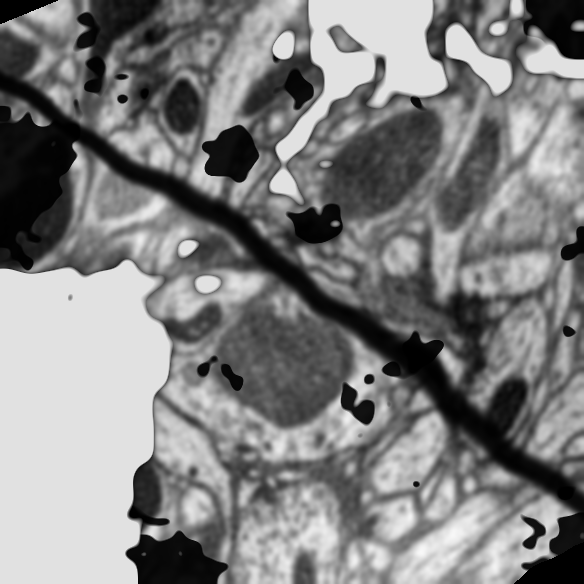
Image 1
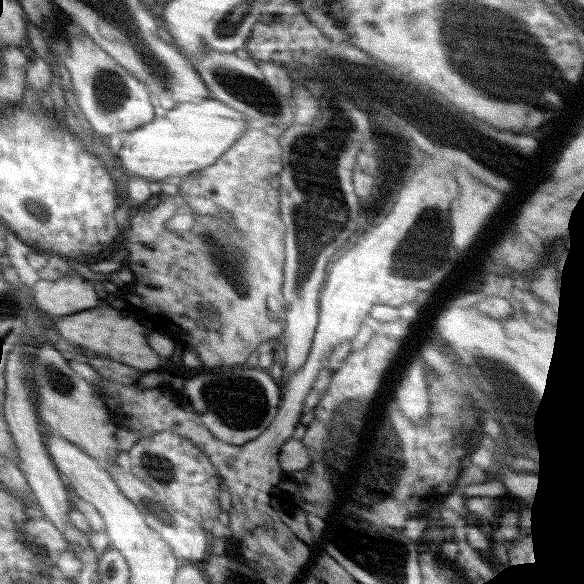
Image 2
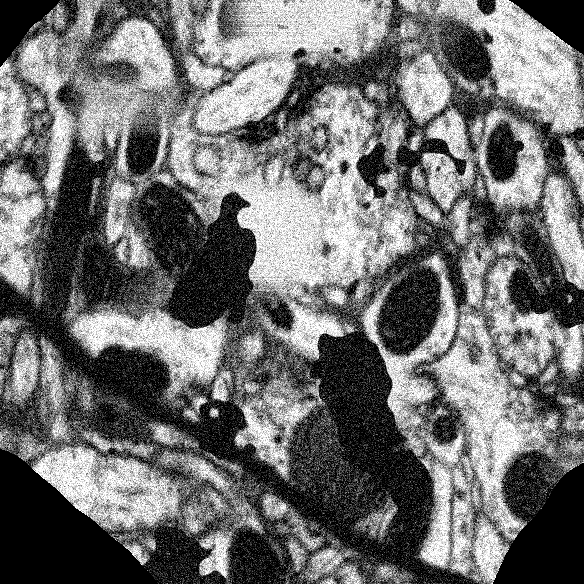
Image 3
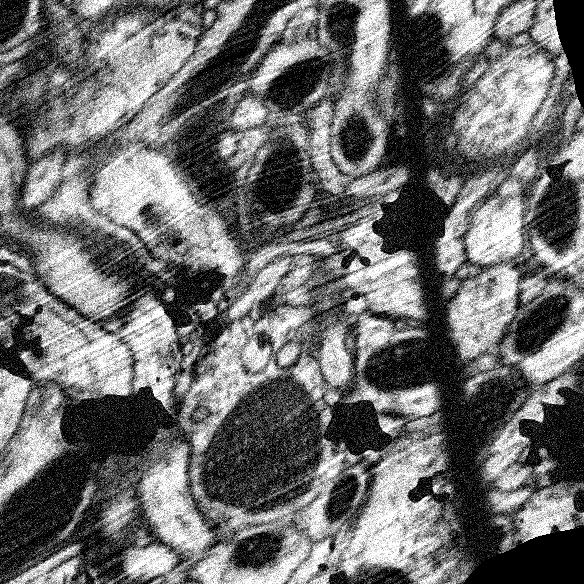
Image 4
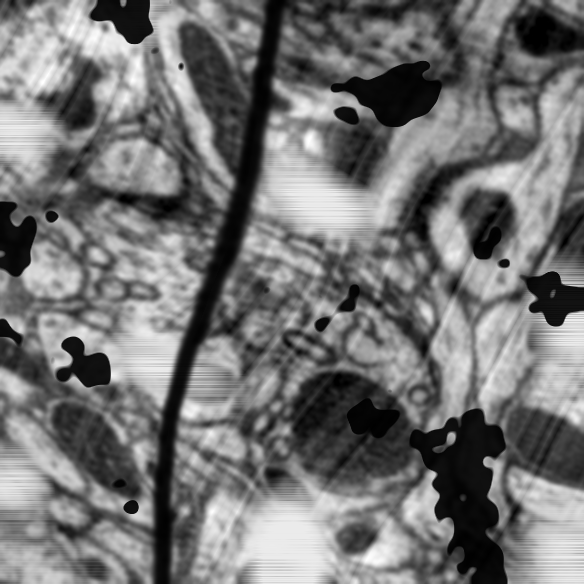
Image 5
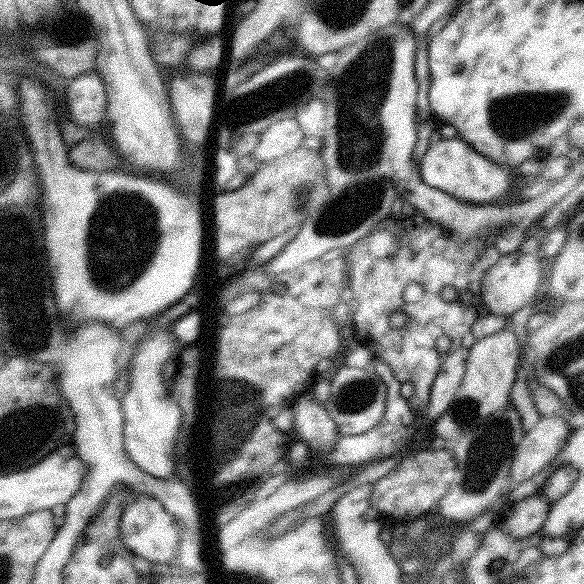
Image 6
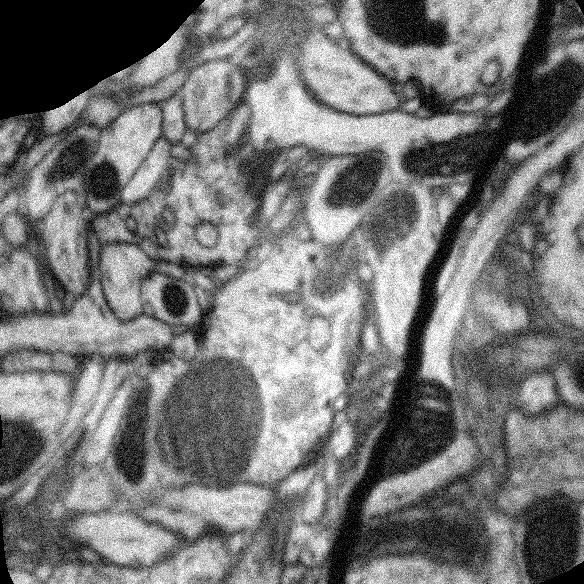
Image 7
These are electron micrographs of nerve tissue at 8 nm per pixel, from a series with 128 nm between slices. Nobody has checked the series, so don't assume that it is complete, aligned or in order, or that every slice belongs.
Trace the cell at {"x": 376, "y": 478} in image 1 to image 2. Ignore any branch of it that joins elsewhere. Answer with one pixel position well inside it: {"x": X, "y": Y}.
{"x": 103, "y": 330}

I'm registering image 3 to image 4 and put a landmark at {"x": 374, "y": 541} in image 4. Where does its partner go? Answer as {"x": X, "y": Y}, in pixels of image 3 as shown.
{"x": 495, "y": 442}

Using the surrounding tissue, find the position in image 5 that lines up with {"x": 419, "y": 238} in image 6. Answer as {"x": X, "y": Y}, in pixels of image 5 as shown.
{"x": 190, "y": 252}

